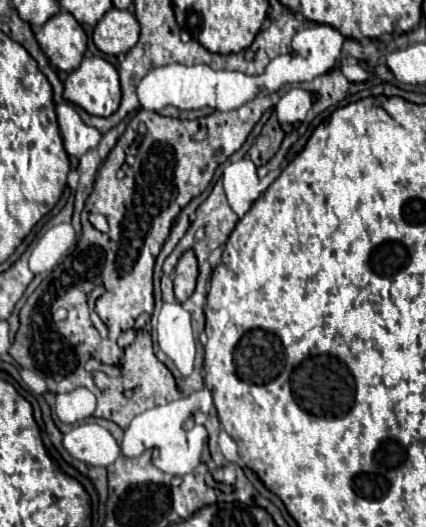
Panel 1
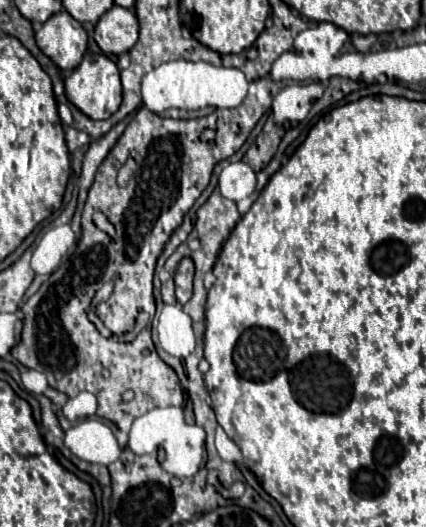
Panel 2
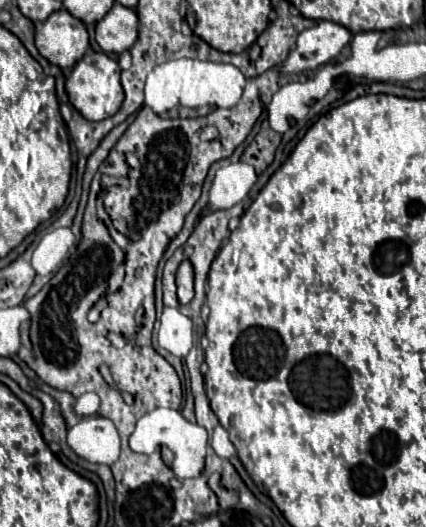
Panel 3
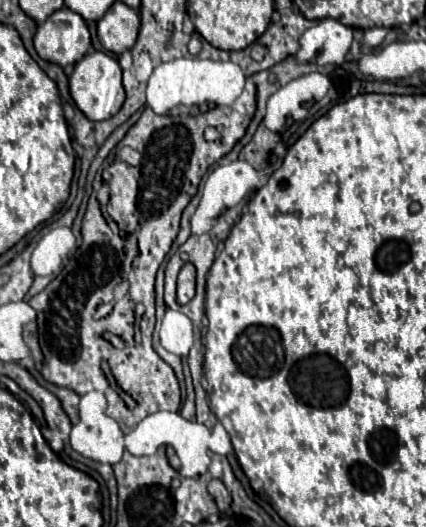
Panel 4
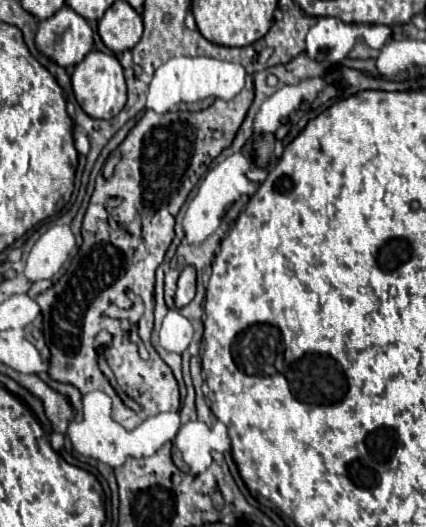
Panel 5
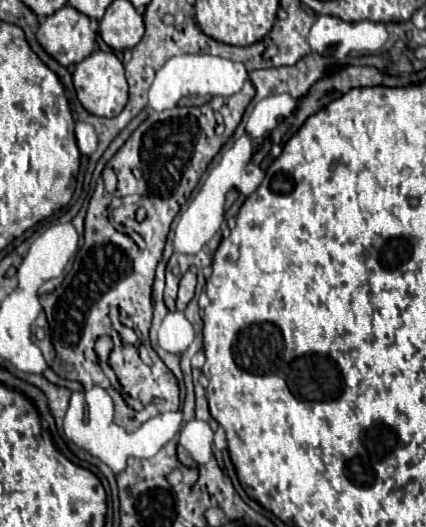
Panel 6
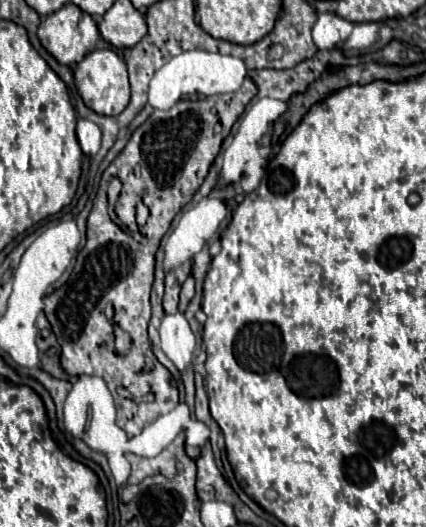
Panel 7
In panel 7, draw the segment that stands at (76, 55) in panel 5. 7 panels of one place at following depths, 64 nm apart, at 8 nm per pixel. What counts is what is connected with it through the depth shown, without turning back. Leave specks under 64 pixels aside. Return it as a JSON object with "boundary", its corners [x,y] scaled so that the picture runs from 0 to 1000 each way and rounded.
{"boundary":[[[160,4],[150,8],[150,15],[113,27],[94,49],[89,49],[89,72],[99,80],[99,87],[141,118],[141,121],[183,121],[207,99],[216,99],[225,91],[225,80],[235,72],[230,65],[230,49],[216,38],[216,30],[207,30],[202,23],[192,23],[178,8]]]}

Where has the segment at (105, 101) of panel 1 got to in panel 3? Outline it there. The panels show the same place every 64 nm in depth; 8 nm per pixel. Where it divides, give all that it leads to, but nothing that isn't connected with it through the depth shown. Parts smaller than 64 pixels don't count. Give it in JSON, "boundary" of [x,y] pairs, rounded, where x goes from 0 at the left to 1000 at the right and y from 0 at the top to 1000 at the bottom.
{"boundary":[[[207,95],[197,110],[174,125],[169,140],[155,152],[155,175],[169,201],[202,224],[202,228],[244,228],[268,220],[291,194],[291,171],[282,159],[282,125],[272,114],[249,106],[244,99]]]}

